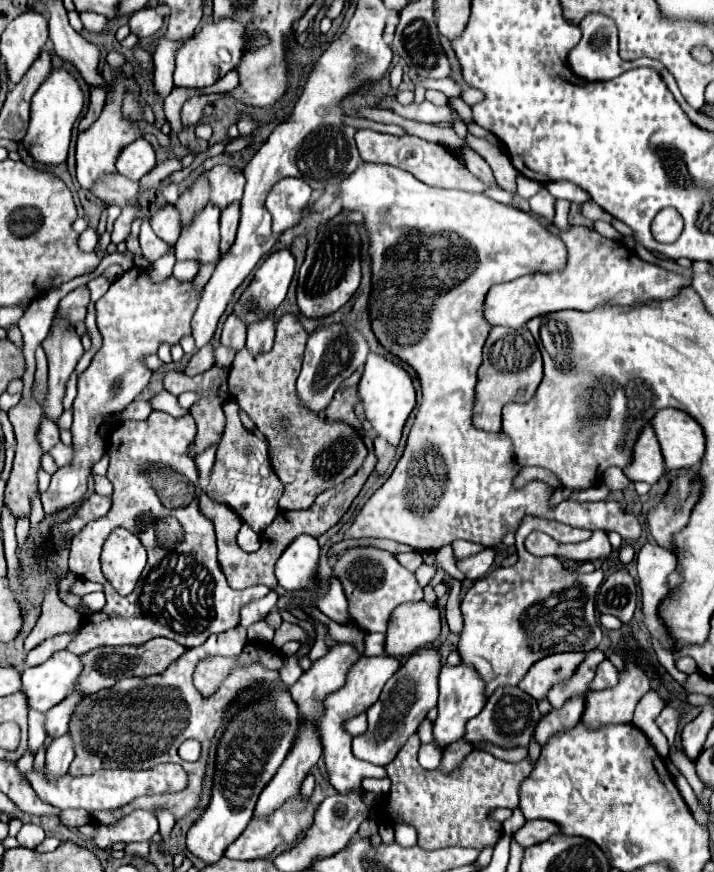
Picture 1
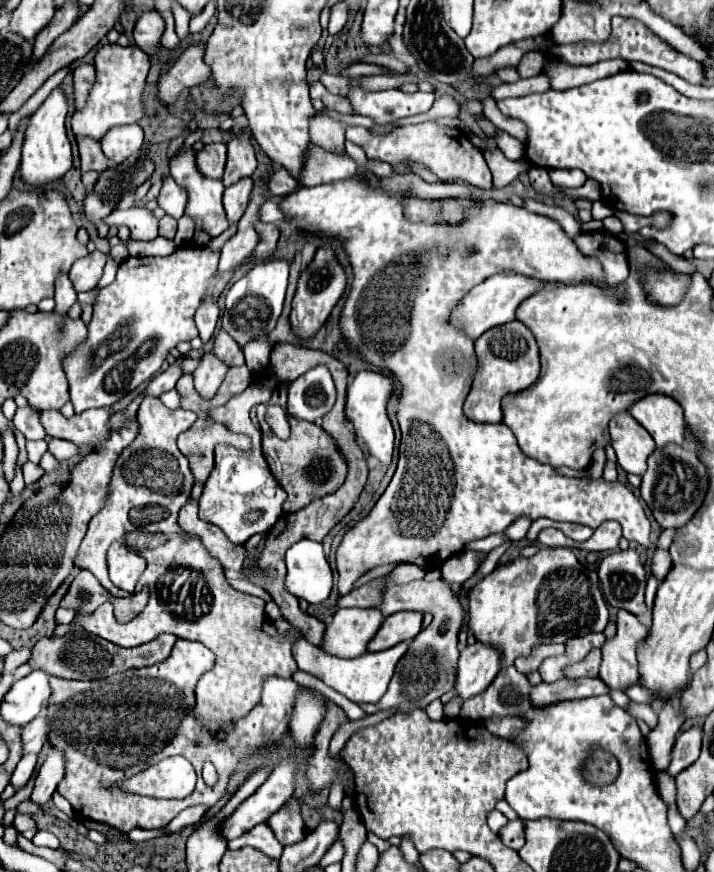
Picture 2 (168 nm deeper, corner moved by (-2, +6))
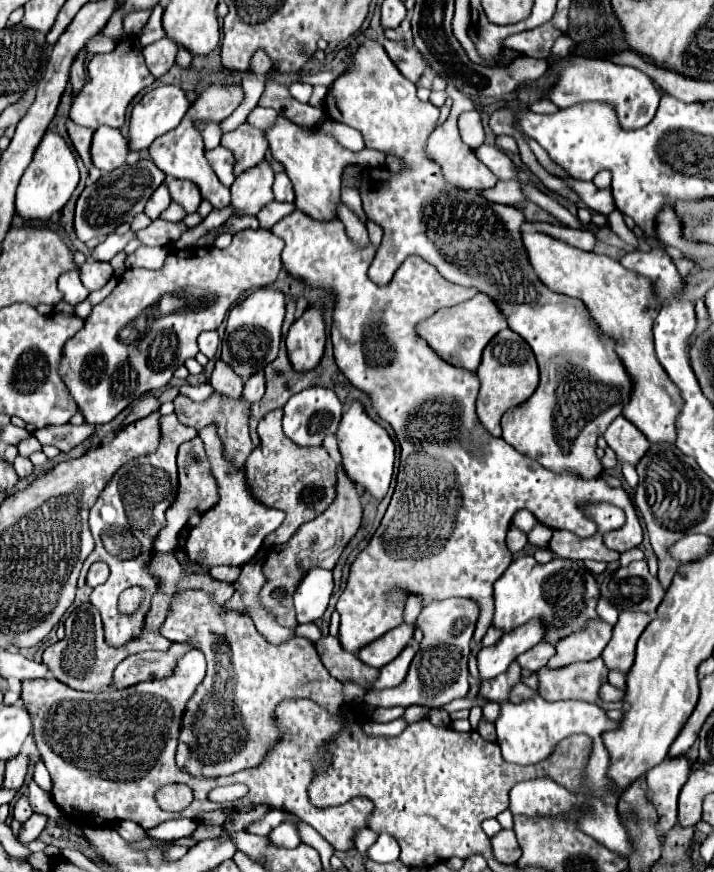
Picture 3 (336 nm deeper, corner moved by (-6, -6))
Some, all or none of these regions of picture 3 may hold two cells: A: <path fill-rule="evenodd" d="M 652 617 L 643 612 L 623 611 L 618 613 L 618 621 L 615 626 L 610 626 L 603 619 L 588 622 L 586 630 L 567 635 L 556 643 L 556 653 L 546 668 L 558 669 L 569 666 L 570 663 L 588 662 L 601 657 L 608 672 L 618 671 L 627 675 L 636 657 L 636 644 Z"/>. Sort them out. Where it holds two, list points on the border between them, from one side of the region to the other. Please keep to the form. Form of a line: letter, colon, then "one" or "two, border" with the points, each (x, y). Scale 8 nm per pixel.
A: two, border (612, 626), (611, 637), (600, 653), (601, 656)

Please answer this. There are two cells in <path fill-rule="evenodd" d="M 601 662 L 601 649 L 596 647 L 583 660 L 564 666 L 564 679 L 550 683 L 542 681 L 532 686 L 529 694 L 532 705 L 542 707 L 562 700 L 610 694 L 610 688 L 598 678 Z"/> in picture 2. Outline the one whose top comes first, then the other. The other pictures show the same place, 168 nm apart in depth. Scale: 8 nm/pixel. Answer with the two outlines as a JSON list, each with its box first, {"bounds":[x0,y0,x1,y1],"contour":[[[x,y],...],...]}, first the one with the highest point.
[{"bounds":[563,647,602,680],"contour":[[[596,647],[579,662],[563,667],[564,679],[578,680],[580,678],[595,678],[599,676],[602,653],[600,647]]]},{"bounds":[529,678,610,707],"contour":[[[580,678],[578,680],[556,680],[555,682],[539,682],[532,686],[529,698],[532,705],[542,707],[562,700],[576,700],[610,694],[610,688],[606,686],[602,678]]]}]

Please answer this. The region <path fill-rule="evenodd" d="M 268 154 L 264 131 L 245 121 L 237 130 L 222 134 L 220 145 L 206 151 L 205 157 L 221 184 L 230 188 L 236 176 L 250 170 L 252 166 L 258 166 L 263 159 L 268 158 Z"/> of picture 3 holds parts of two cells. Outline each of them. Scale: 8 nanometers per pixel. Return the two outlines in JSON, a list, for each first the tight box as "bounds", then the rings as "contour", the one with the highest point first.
[{"bounds":[220,121,269,176],"contour":[[[247,121],[237,127],[237,130],[222,134],[220,145],[230,150],[234,156],[235,176],[250,170],[252,166],[258,166],[269,154],[264,131],[249,125]]]},{"bounds":[205,145,236,188],"contour":[[[219,145],[217,148],[206,151],[205,157],[221,184],[230,188],[236,177],[234,175],[234,156],[231,151],[225,149],[223,145]]]}]

